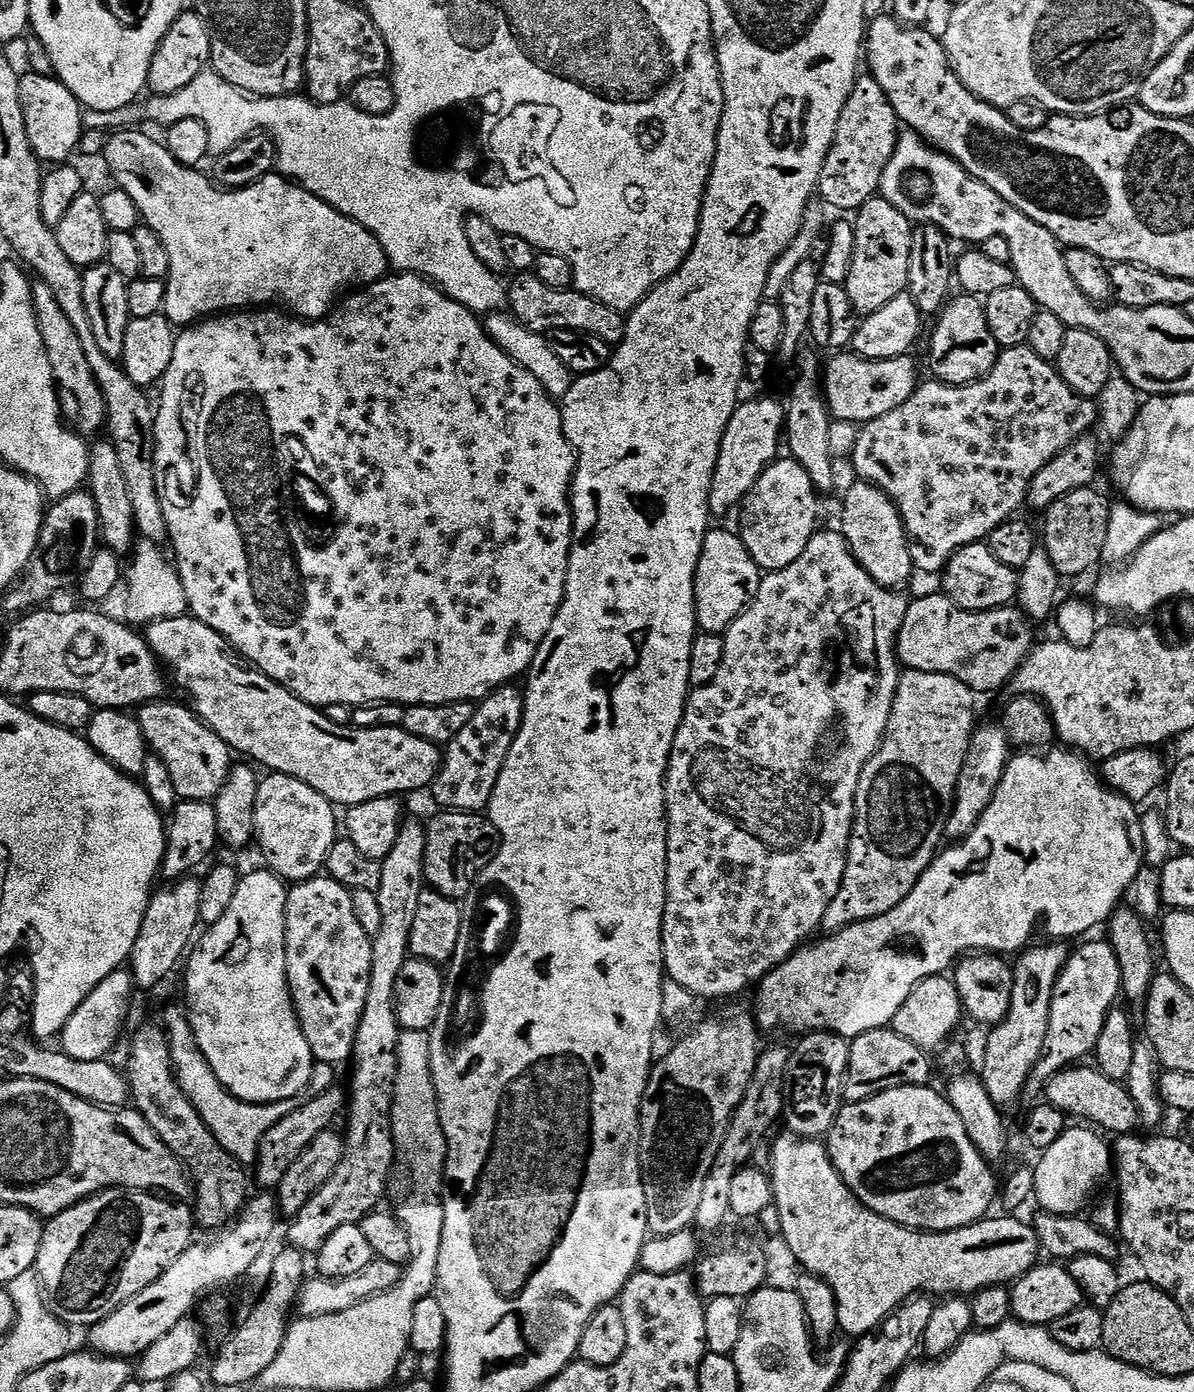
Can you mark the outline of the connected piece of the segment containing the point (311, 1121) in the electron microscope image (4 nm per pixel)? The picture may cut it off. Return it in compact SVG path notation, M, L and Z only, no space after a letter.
M332 1087L329 1092L323 1092L318 1098L305 1100L294 1114L286 1114L282 1122L278 1122L267 1134L260 1140L260 1148L256 1151L254 1169L256 1168L256 1178L254 1180L261 1184L261 1189L275 1190L286 1178L286 1170L294 1166L294 1162L318 1138L318 1134L329 1131L333 1127L332 1119L336 1115L341 1115L342 1109L346 1104L346 1096L343 1091L339 1092L339 1087Z

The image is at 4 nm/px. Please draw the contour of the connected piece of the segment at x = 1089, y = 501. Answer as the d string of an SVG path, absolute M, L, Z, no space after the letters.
M1095 487L1079 488L1070 494L1066 494L1062 498L1058 498L1058 502L1054 502L1043 513L1044 516L1044 532L1042 528L1042 547L1046 554L1049 555L1050 562L1053 564L1054 570L1061 578L1067 576L1080 576L1083 572L1088 572L1097 563L1102 560L1102 546L1106 546L1106 530L1110 522L1110 500L1107 500L1100 492L1095 492Z

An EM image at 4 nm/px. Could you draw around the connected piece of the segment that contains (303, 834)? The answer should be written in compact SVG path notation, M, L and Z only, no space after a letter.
M268 774L260 781L256 809L254 810L255 847L260 847L264 860L269 869L275 872L285 882L303 882L314 876L321 875L322 869L332 844L338 839L336 833L337 809L318 790L306 786L299 778L290 778L279 774Z

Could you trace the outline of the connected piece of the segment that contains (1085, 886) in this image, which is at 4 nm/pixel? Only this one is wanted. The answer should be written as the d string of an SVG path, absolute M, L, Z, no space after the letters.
M1028 750L1023 754L1013 755L1009 759L1008 766L1004 769L1002 782L996 787L994 798L990 802L990 806L986 806L986 810L981 814L980 821L974 826L972 833L965 836L963 840L948 846L952 848L946 849L947 847L945 847L933 860L932 865L920 875L920 881L916 883L914 890L910 890L908 897L897 908L881 916L876 916L872 920L860 920L856 924L847 924L839 932L825 935L825 940L817 939L812 942L817 942L817 944L809 943L807 946L801 946L788 959L781 962L778 967L773 968L771 972L767 972L755 989L755 992L757 992L754 1015L757 1025L761 1029L793 1028L794 1031L800 1032L799 1034L833 1032L834 1035L845 1038L861 1036L870 1030L889 1027L894 1014L898 1014L898 1010L902 1010L902 1002L906 1002L906 998L910 998L914 986L918 986L923 980L931 976L947 973L965 954L975 954L977 952L989 954L1009 954L1008 952L1012 952L1011 954L1019 954L1033 943L1032 935L1035 934L1036 927L1039 924L1052 935L1049 936L1052 938L1080 936L1083 932L1098 927L1100 923L1103 925L1118 908L1121 903L1119 900L1123 896L1125 899L1126 893L1131 889L1132 883L1142 867L1141 853L1138 848L1136 850L1135 846L1132 845L1134 842L1137 843L1138 840L1137 805L1105 786L1101 777L1097 773L1096 776L1092 773L1091 766L1093 767L1093 765L1083 755L1072 750L1052 751L1048 750L1043 754L1037 754L1035 751Z

